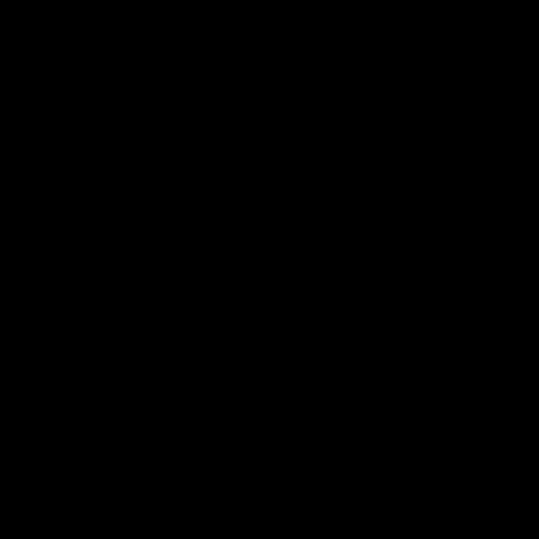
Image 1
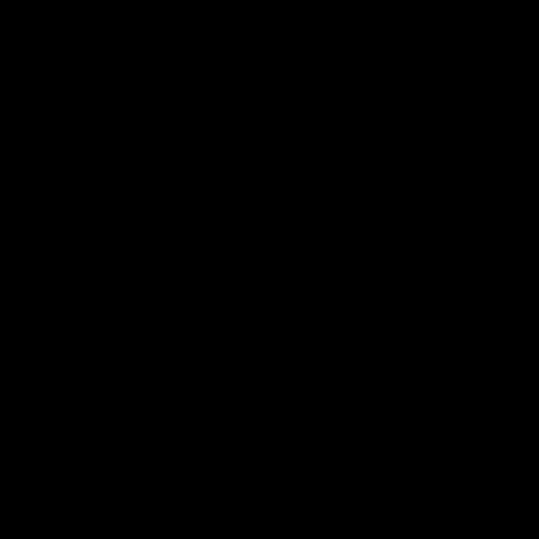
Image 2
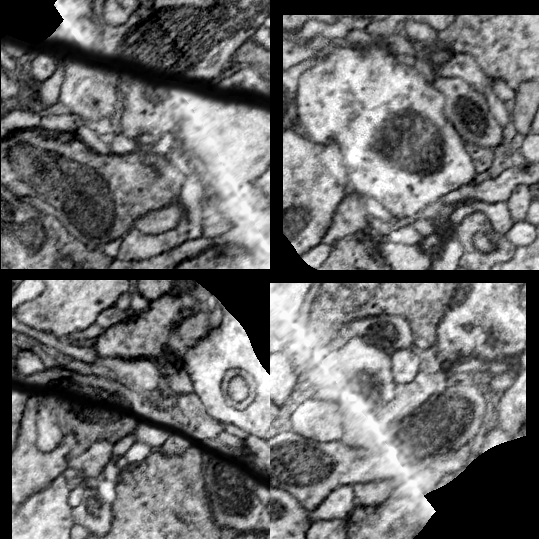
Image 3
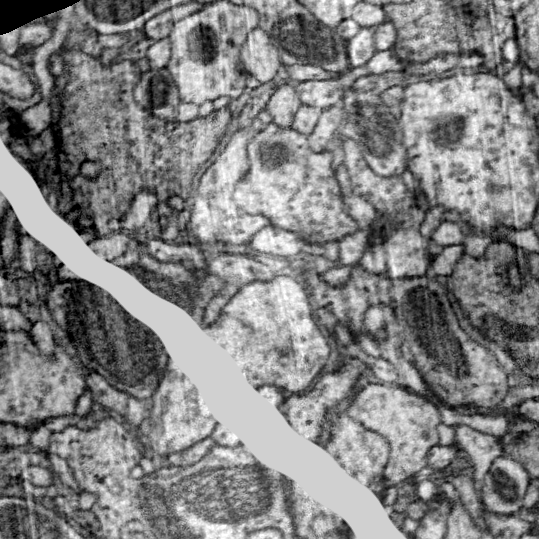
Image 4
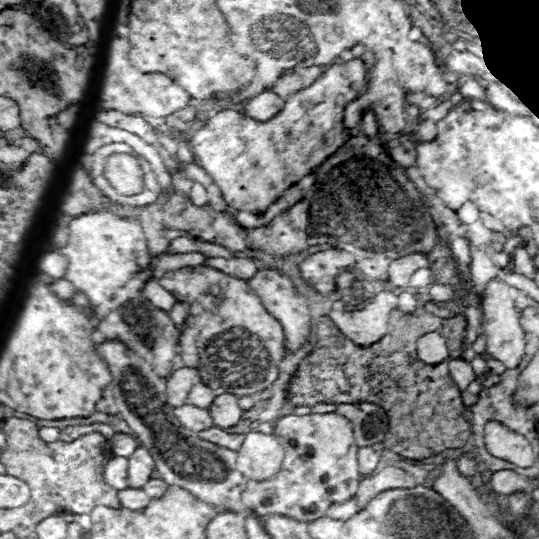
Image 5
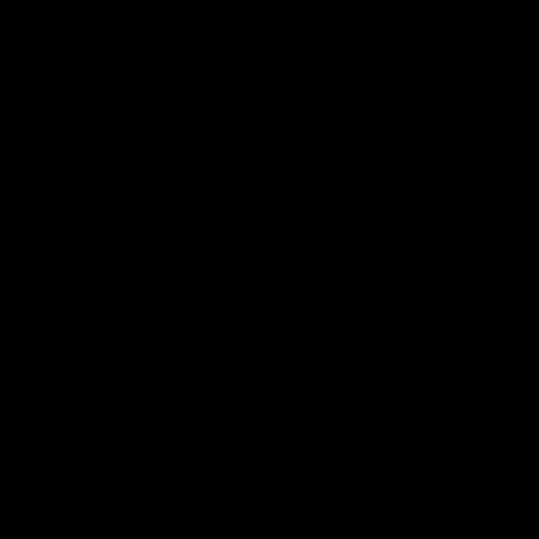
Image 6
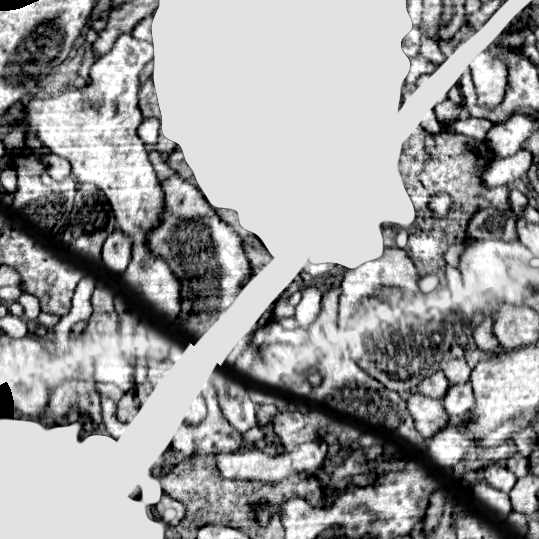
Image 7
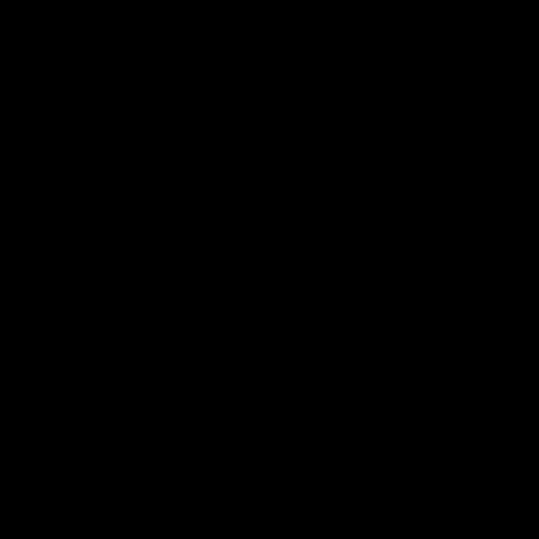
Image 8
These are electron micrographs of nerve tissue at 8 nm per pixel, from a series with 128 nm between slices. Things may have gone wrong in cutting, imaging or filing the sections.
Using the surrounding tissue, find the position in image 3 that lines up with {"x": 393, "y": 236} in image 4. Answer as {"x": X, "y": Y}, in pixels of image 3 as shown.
{"x": 431, "y": 26}

